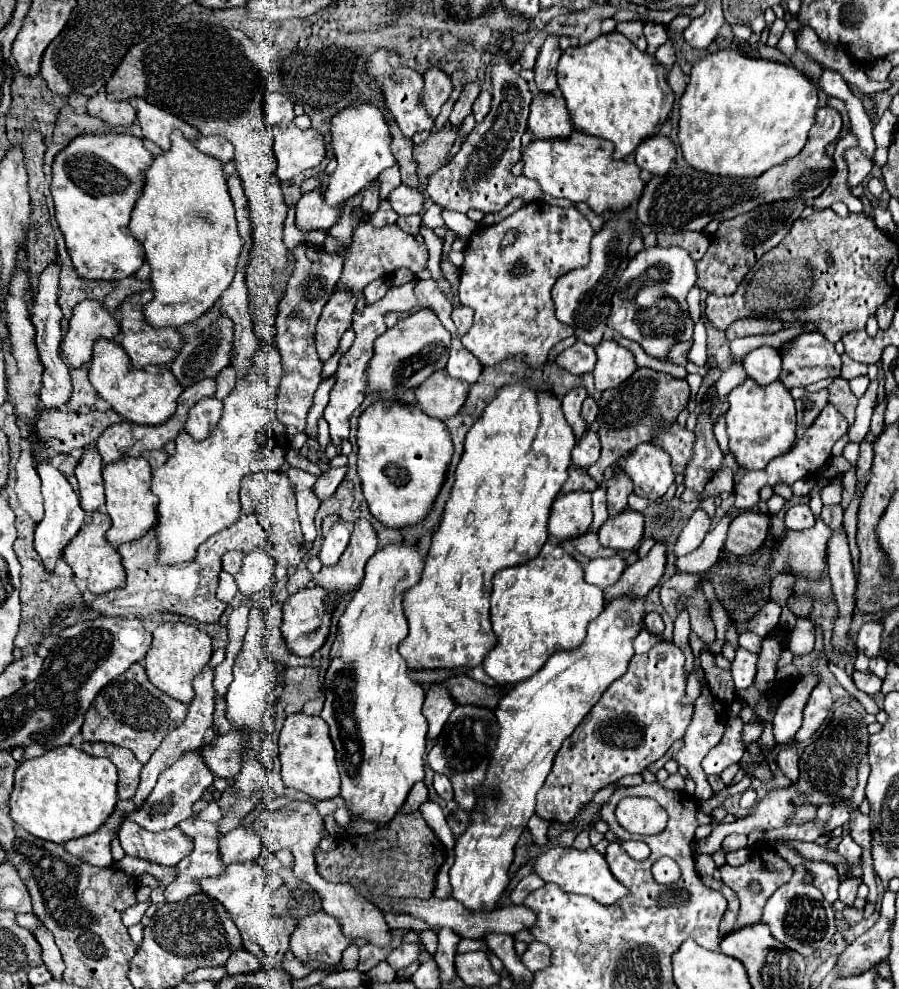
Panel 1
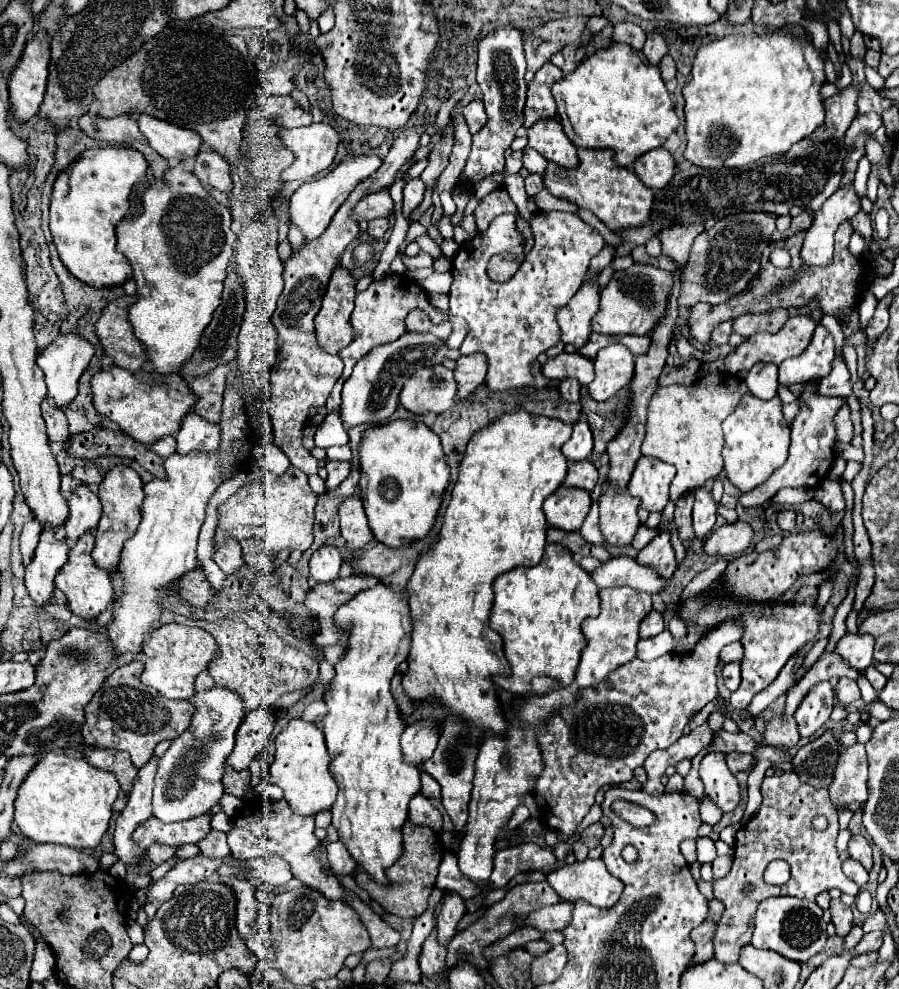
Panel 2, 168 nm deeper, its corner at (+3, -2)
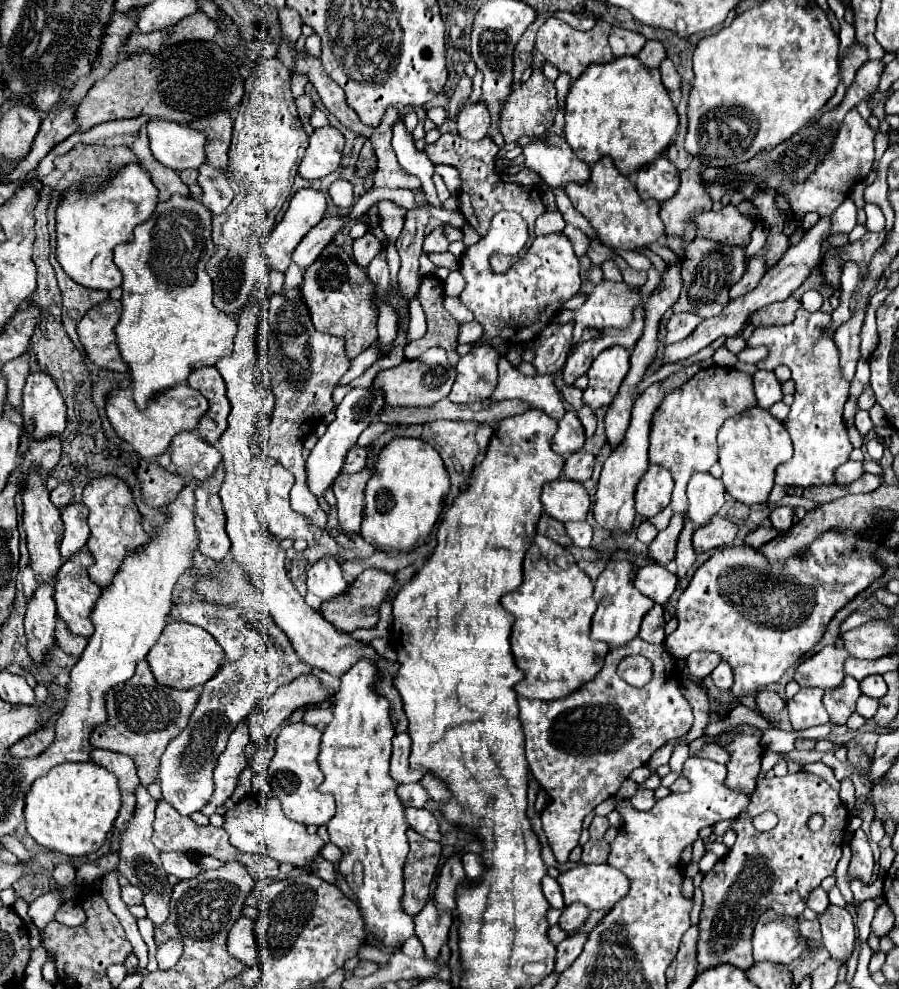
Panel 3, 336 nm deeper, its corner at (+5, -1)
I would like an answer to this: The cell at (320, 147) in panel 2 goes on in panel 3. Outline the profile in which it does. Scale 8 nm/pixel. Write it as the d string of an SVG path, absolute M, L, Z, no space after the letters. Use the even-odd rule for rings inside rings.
M333 126L317 128L311 134L309 148L299 164L299 176L307 180L317 180L335 172L341 162L343 144L345 138L337 128Z

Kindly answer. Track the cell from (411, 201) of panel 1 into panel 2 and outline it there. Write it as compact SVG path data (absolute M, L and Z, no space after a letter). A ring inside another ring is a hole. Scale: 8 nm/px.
M389 191L371 193L353 209L353 217L357 221L361 221L361 219L371 221L373 217L389 217L391 213L393 213L393 199L391 199Z

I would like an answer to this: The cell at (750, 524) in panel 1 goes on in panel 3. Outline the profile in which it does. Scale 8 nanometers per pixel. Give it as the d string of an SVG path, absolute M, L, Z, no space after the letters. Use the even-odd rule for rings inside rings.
M717 514L715 518L711 518L707 526L701 526L693 532L693 550L701 554L711 548L727 546L733 542L735 534L737 534L737 526L731 520Z

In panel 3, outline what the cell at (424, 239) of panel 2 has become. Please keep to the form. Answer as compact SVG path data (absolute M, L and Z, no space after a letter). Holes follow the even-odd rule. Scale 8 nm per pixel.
M441 252L441 254L429 254L429 260L435 264L435 266L443 266L447 270L457 270L459 268L459 262L453 254L449 252Z

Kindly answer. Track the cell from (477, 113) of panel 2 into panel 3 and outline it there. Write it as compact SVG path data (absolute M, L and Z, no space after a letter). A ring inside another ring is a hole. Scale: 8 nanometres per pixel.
M469 104L457 116L457 132L465 140L485 138L487 126L491 126L491 116L483 104Z

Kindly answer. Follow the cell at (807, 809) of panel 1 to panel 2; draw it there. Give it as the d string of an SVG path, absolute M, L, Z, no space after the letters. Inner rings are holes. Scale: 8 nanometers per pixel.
M785 771L783 775L765 777L761 795L763 803L759 811L737 831L731 871L713 885L715 899L725 903L725 913L713 939L715 959L721 963L737 963L739 949L751 941L753 915L763 899L773 895L793 895L815 901L821 891L829 891L833 887L853 897L859 893L857 883L845 879L845 873L841 871L841 859L835 849L835 839L839 833L837 811L829 801L827 789L813 789L803 785L793 771ZM817 815L825 815L829 819L829 827L825 831L813 829L813 817ZM773 859L783 859L791 865L791 879L785 885L775 887L763 881L763 871ZM747 883L755 885L755 891L749 895L743 893Z

